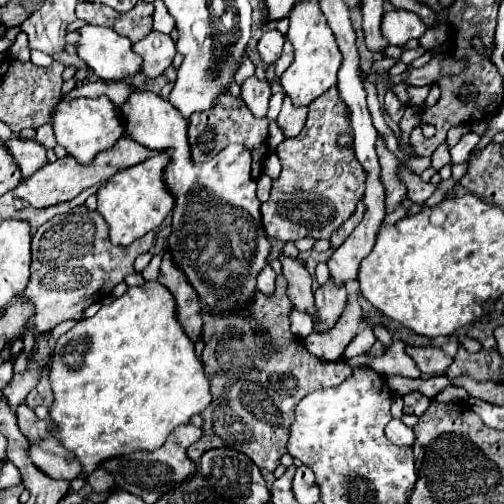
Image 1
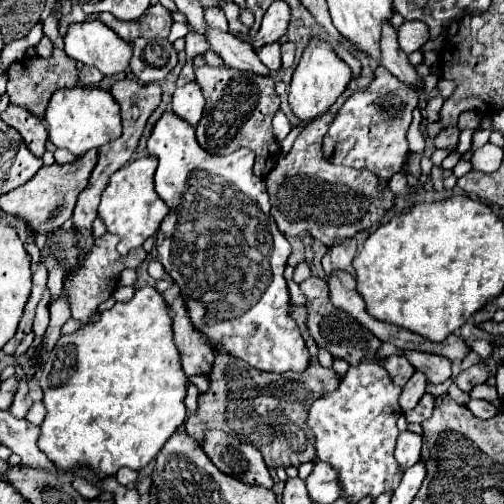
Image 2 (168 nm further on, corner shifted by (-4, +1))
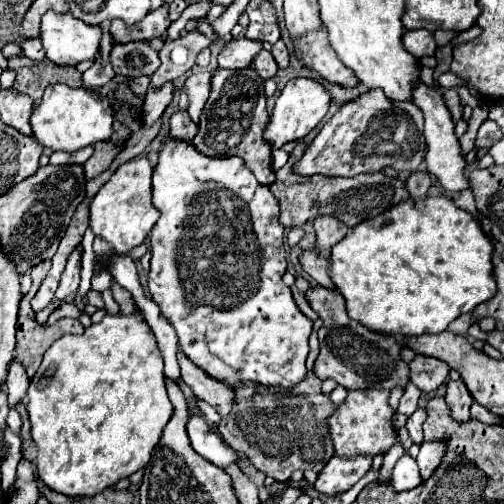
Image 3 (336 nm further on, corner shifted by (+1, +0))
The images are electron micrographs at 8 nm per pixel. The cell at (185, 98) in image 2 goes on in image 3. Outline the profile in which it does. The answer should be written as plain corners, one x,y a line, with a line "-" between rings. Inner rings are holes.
176,110
170,116
170,136
190,142
194,134
196,134
196,124
192,122
190,114
186,110

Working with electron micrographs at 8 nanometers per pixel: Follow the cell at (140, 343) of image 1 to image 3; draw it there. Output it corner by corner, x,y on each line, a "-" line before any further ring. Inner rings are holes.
136,308
130,316
106,314
100,322
86,328
82,336
66,334
54,342
30,382
28,414
32,422
32,440
38,450
36,470
52,490
68,496
94,496
142,470
172,416
162,352
142,310

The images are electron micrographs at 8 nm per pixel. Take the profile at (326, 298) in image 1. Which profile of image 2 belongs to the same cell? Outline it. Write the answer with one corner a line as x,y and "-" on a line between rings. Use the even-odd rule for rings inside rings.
347,237
341,243
331,245
321,261
325,273
331,273
333,269
349,269
353,273
351,261
353,261
355,253
357,253
357,239
355,237

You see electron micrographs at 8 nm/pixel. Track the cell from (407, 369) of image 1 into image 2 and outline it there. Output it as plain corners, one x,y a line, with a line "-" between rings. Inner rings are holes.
415,371
413,377
407,381
407,385
401,389
401,397
399,397
399,405
403,411
409,411
413,409
421,397
425,395
425,385
427,385
427,379
421,371

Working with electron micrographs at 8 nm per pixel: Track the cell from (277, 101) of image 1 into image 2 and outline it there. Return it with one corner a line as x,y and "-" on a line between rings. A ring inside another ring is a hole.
277,111
275,119
273,119
273,133
275,133
277,141
283,141
289,135
289,131
291,131
291,125
289,125
285,113
283,111

